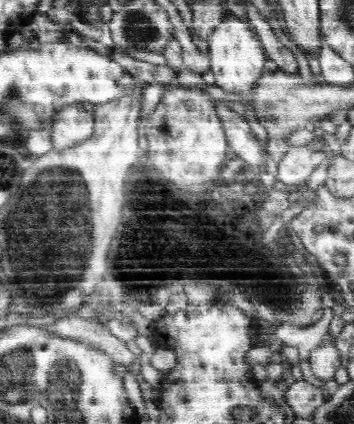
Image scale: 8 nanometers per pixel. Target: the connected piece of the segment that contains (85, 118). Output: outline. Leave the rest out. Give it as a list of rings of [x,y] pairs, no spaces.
[[[82,105],[63,108],[53,120],[53,147],[61,151],[88,140],[94,132],[94,123],[93,114]]]

